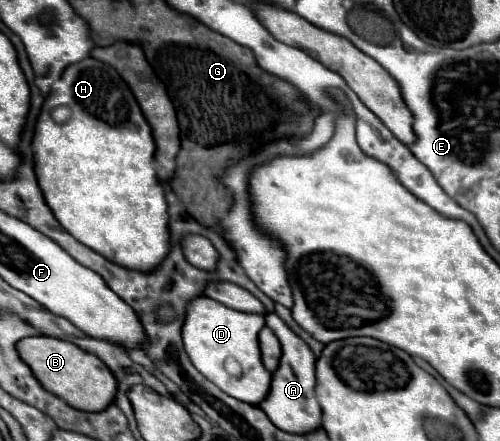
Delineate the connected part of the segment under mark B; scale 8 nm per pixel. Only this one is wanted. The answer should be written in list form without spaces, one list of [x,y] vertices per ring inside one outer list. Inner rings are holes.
[[[34,335],[22,339],[16,349],[20,359],[32,369],[40,385],[52,395],[66,401],[70,407],[78,411],[102,411],[114,401],[116,379],[112,377],[110,369],[96,355],[82,351],[74,343],[46,335]]]

